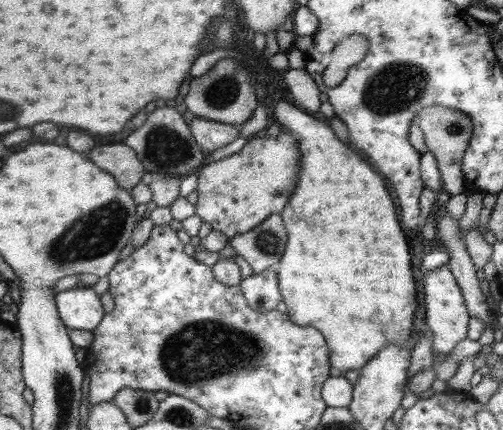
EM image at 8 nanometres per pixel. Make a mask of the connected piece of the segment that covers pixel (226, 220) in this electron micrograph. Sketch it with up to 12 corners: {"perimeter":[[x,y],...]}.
{"perimeter":[[291,134],[197,170],[195,214],[228,240],[283,212]]}

